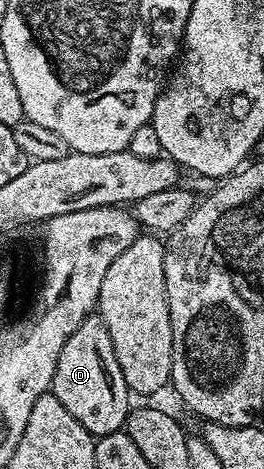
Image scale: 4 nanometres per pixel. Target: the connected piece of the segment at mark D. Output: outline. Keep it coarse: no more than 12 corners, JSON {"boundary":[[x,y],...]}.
{"boundary":[[97,312],[68,336],[50,390],[90,434],[132,395]]}

